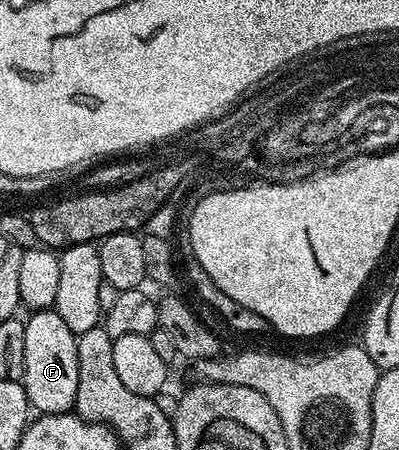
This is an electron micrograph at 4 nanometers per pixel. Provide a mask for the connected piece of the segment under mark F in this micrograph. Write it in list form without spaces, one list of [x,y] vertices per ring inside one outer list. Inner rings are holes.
[[[55,308],[37,310],[27,315],[26,368],[23,383],[28,405],[40,414],[67,414],[76,405],[78,396],[78,344],[77,335],[66,328],[62,316]]]

